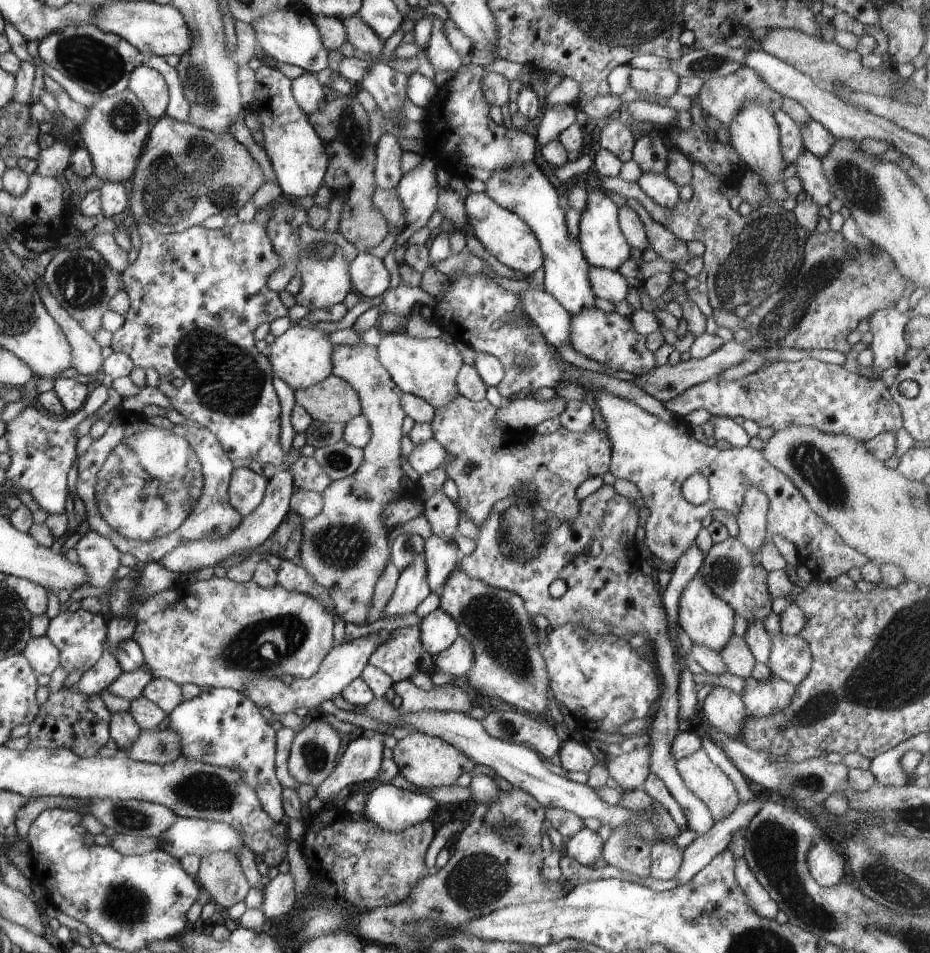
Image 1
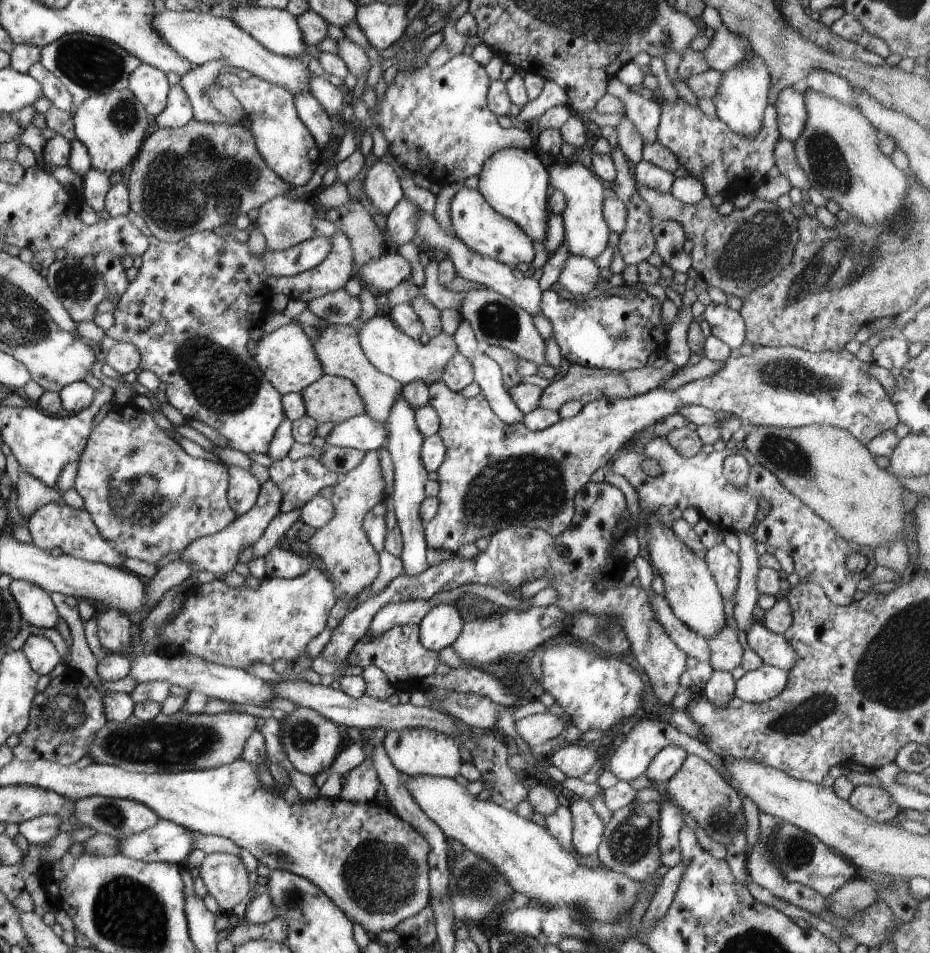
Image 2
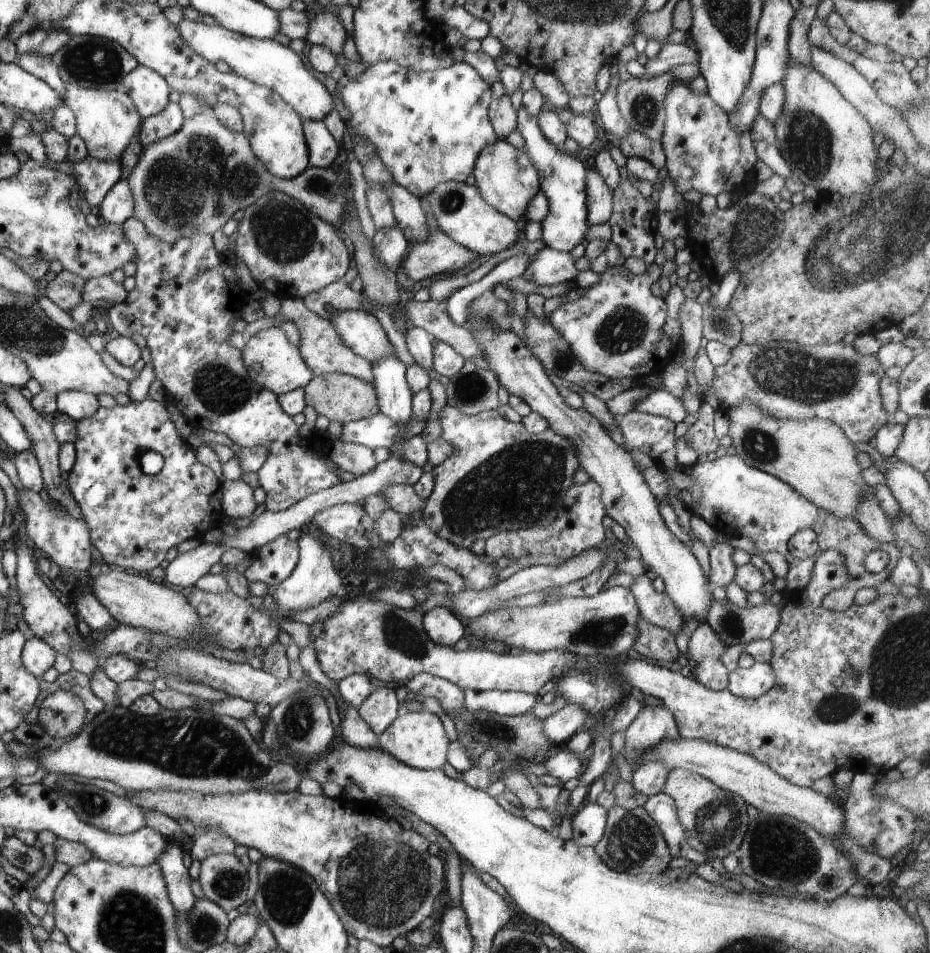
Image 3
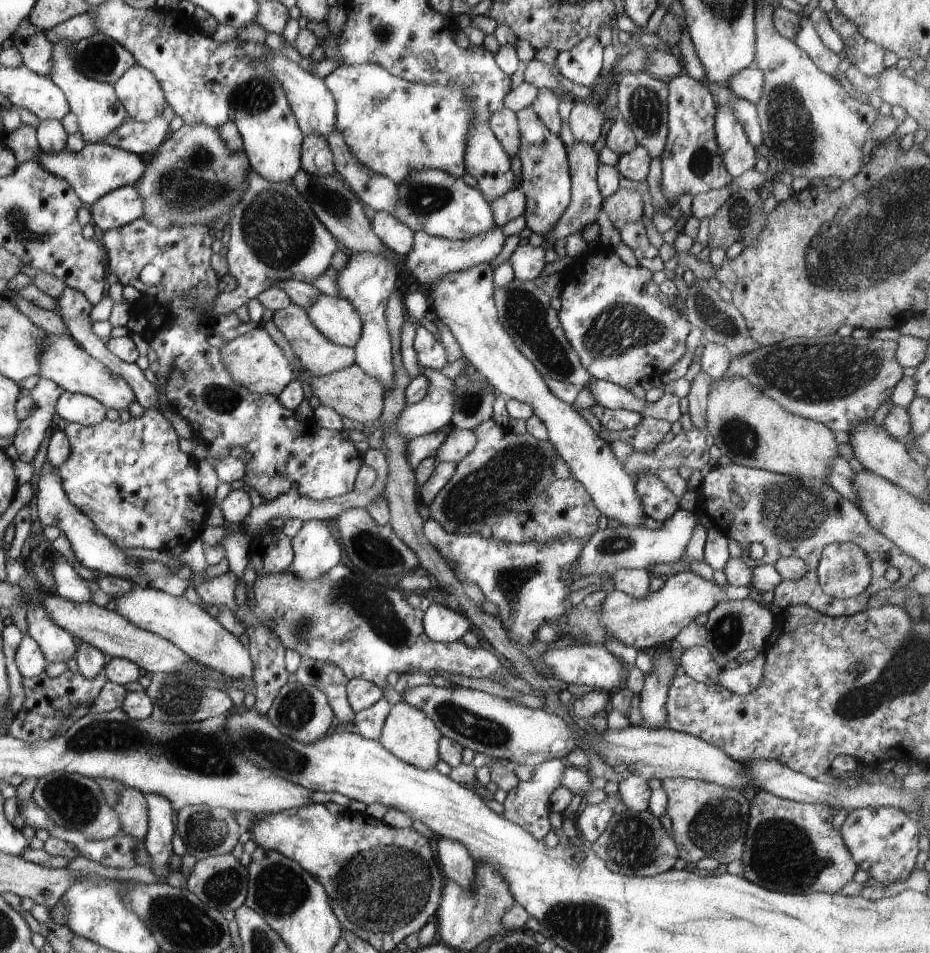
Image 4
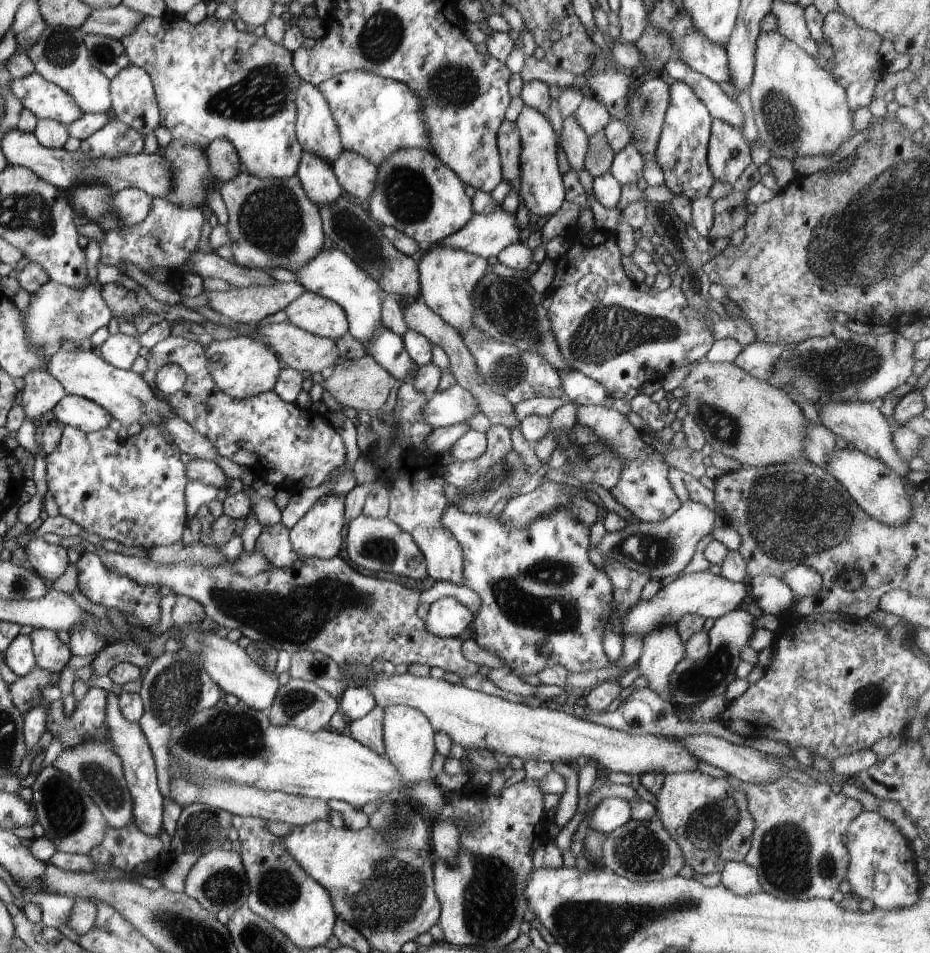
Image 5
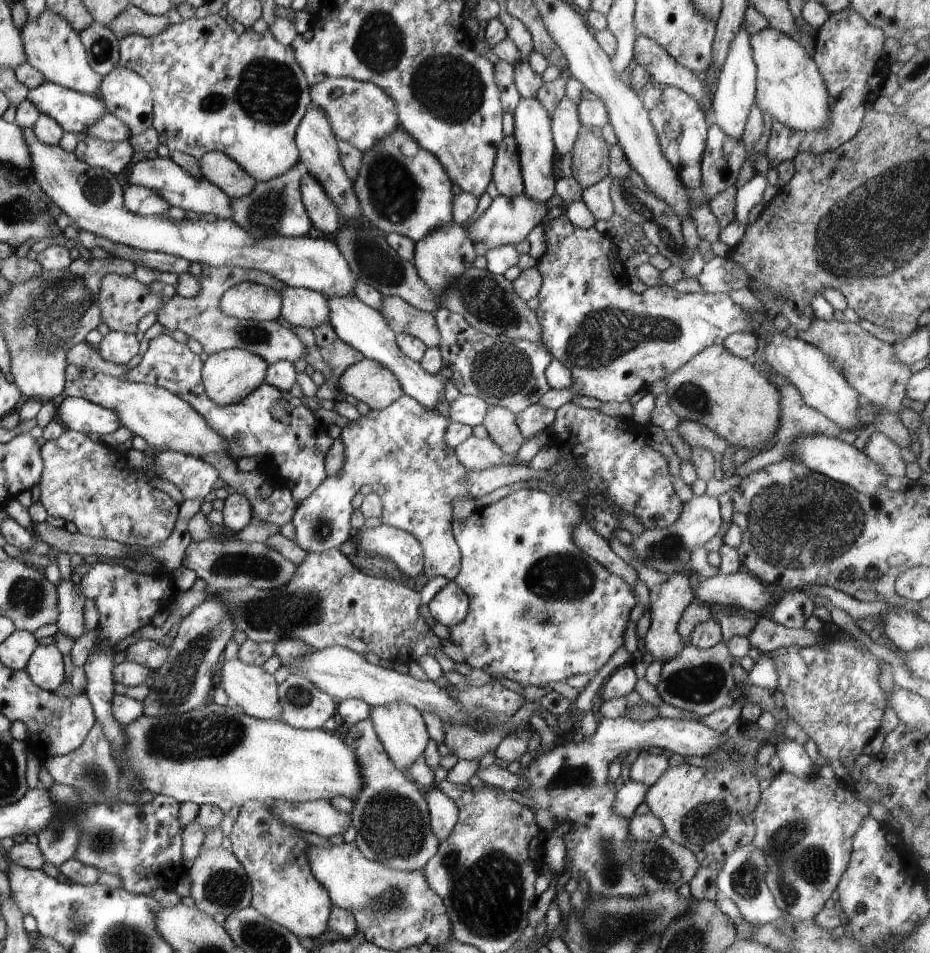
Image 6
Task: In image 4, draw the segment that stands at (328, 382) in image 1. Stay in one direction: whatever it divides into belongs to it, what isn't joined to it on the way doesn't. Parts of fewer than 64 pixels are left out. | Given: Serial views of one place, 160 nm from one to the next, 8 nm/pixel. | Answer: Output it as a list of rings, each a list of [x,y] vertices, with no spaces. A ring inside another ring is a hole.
[[[351,364],[327,375],[308,377],[306,381],[313,394],[318,396],[322,405],[334,408],[341,416],[365,424],[369,429],[377,425],[378,417],[383,409],[385,386],[377,378],[366,374],[358,364]]]

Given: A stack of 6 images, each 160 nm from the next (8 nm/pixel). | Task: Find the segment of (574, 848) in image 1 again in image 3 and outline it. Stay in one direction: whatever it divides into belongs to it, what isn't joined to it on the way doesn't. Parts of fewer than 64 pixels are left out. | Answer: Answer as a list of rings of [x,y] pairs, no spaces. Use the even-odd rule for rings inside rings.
[[[586,802],[572,816],[574,841],[581,847],[593,847],[604,836],[607,810],[598,803]]]

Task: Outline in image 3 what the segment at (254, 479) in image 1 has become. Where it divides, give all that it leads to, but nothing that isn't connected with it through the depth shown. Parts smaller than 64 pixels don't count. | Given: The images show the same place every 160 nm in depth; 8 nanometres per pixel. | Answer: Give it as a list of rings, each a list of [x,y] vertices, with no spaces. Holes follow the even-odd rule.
[[[240,478],[237,481],[225,480],[222,484],[223,514],[228,518],[250,518],[256,510],[257,502],[254,499],[254,489]]]

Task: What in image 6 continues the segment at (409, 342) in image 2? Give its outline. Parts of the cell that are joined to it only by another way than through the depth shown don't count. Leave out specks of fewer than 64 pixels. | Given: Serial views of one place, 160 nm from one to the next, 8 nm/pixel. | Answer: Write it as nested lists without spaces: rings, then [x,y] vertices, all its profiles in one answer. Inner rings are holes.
[[[284,286],[279,288],[282,294],[282,310],[280,312],[280,320],[287,326],[298,326],[298,328],[308,328],[314,330],[320,324],[330,324],[330,308],[326,298],[315,292],[314,290],[306,290],[306,288],[294,288]]]

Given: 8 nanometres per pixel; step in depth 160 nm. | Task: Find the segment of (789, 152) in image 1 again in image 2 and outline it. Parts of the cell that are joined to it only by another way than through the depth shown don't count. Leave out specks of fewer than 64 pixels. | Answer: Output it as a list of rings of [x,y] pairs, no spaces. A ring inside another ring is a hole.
[[[678,97],[668,101],[659,99],[661,108],[660,122],[656,131],[657,141],[671,150],[690,175],[698,179],[704,187],[706,197],[723,194],[725,199],[734,199],[742,192],[756,188],[766,173],[775,164],[773,146],[781,136],[775,106],[769,103],[763,116],[762,128],[754,136],[735,133],[717,116],[708,116],[699,107],[694,107]]]

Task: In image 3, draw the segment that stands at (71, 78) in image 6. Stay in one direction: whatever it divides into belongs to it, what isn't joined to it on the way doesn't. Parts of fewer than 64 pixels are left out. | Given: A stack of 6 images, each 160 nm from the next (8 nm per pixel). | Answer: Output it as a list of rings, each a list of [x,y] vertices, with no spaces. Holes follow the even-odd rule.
[[[66,84],[63,104],[76,115],[77,133],[86,143],[90,156],[101,161],[120,160],[122,152],[134,136],[138,136],[143,119],[132,98],[123,91],[87,89]]]

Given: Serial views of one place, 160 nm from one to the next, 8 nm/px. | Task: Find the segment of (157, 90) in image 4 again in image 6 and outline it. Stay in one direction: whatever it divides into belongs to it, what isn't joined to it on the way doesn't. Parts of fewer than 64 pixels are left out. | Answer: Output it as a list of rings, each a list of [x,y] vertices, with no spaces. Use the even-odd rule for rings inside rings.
[[[116,66],[110,74],[103,76],[98,96],[107,106],[107,113],[118,118],[131,132],[138,135],[154,126],[154,92],[151,84],[134,70]]]

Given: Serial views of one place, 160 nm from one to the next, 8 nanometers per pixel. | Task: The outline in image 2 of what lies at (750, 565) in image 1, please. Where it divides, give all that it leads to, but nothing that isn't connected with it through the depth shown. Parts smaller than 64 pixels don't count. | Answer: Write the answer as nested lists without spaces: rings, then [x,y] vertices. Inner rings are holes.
[[[719,541],[713,548],[708,549],[705,561],[723,598],[732,599],[739,581],[739,556]]]

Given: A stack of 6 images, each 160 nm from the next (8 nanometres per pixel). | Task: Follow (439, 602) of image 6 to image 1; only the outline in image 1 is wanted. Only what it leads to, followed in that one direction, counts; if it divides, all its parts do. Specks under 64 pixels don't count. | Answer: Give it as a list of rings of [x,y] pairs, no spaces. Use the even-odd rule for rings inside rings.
[[[441,608],[423,617],[420,629],[420,642],[431,655],[440,654],[459,637],[457,622]]]

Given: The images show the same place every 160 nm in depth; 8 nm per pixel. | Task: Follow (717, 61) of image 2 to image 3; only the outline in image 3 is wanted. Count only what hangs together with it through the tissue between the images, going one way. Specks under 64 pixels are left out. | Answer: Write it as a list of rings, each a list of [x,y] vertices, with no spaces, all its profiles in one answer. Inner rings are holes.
[[[689,43],[666,44],[660,48],[658,54],[648,57],[644,65],[647,76],[657,77],[668,72],[670,68],[684,63],[698,64],[699,54]]]

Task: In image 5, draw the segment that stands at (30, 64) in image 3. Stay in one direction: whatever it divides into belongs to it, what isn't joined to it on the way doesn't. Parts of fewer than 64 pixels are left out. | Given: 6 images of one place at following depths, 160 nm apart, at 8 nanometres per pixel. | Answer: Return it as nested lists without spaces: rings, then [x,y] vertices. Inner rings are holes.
[[[36,1],[24,2],[15,14],[13,27],[14,38],[17,46],[21,46],[26,52],[38,42],[40,34],[46,30],[46,22],[40,16]]]

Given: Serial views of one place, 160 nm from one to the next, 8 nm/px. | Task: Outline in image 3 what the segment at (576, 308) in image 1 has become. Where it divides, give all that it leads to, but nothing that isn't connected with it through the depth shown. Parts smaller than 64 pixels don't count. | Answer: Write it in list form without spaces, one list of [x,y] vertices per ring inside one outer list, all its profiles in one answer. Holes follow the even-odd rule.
[[[500,140],[485,146],[475,160],[472,174],[474,174],[476,188],[484,200],[520,224],[524,221],[529,202],[541,188],[540,173],[536,170],[529,155],[526,154],[524,148],[518,150],[508,141]]]

